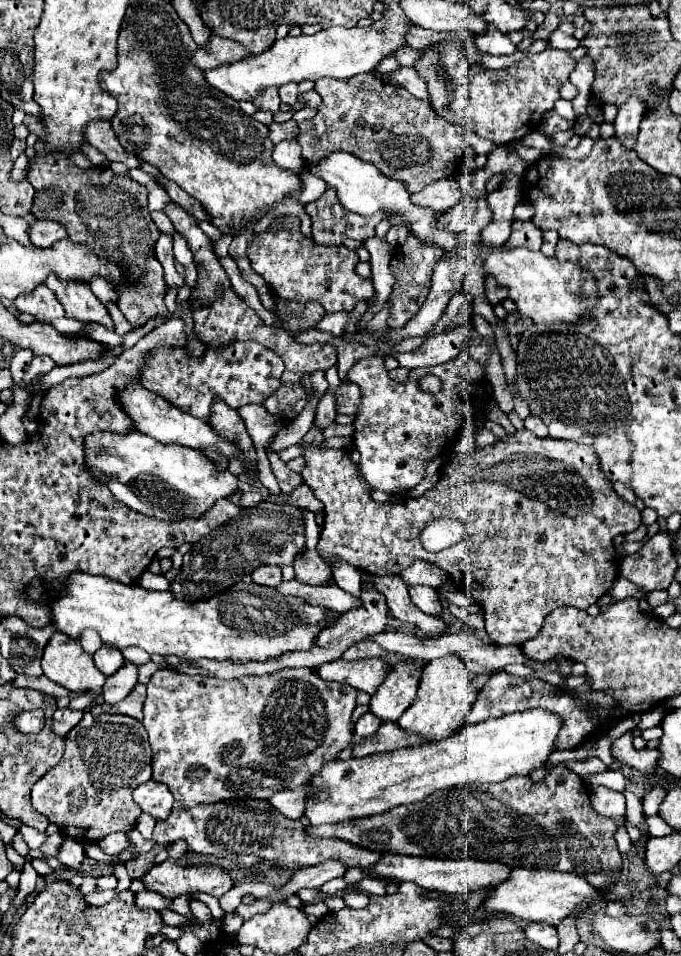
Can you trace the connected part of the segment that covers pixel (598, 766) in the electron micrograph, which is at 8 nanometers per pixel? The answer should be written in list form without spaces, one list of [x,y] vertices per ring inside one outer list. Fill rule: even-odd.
[[[589,759],[589,761],[573,761],[567,765],[571,771],[575,771],[577,775],[585,777],[585,775],[595,775],[595,773],[603,773],[603,771],[609,771],[609,767],[599,761],[599,759]]]

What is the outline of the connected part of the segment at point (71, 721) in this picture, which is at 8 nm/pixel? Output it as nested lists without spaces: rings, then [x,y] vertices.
[[[69,707],[57,709],[53,715],[53,733],[65,737],[81,719],[83,719],[83,711],[73,711]]]

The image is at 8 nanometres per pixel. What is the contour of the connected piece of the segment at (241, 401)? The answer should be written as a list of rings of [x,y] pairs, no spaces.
[[[253,341],[233,343],[225,349],[207,349],[201,359],[191,359],[187,349],[181,347],[161,347],[153,351],[147,367],[143,369],[141,385],[163,399],[169,399],[173,407],[207,421],[213,395],[219,395],[233,409],[249,403],[263,403],[281,385],[279,379],[283,367],[285,365],[273,351]]]

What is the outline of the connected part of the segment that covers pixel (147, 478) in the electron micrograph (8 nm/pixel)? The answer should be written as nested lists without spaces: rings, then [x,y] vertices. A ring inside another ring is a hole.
[[[105,431],[87,435],[85,459],[89,475],[99,479],[99,483],[105,483],[123,505],[161,521],[199,519],[219,499],[227,499],[239,489],[237,475],[215,467],[205,451],[163,445],[139,431],[127,435]]]

